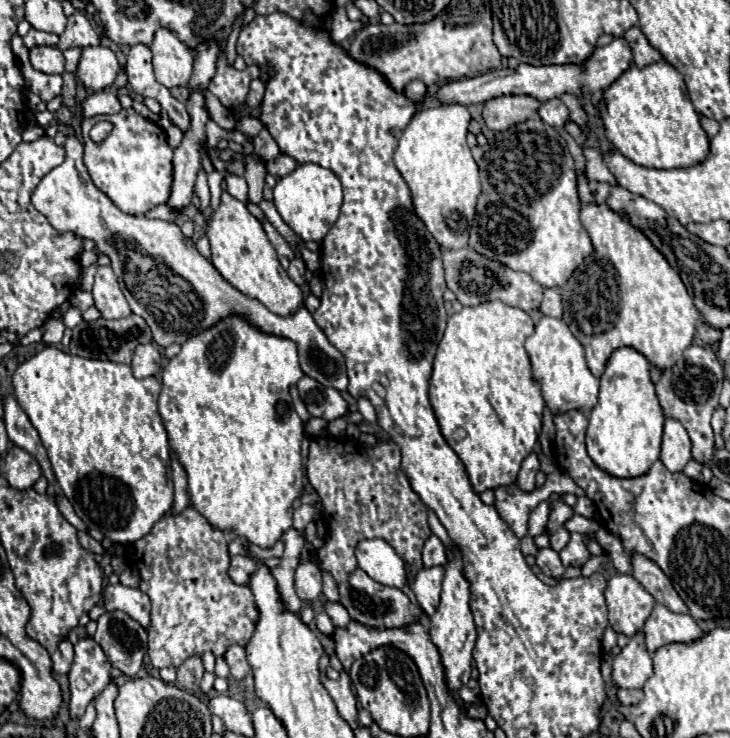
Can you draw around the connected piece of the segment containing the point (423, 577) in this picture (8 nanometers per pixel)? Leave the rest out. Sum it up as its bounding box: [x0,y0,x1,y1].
[412,566,444,616]

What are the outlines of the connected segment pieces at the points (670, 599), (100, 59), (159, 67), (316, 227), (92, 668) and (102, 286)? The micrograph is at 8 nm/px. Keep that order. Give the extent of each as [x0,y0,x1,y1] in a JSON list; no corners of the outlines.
[[632,554,688,614],[76,46,118,90],[150,28,192,88],[274,164,342,242],[68,638,112,718],[92,266,132,320]]

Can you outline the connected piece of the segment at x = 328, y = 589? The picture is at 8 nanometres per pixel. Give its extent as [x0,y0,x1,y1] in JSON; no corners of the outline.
[322,572,338,602]

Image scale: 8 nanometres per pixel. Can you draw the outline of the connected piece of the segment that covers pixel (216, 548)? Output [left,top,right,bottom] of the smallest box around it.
[128,506,258,668]

